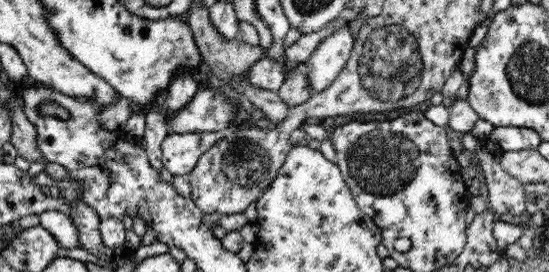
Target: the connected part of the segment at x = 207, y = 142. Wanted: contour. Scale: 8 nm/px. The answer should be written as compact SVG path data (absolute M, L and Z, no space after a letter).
M215 132L169 133L162 140L163 166L173 175L186 177L196 166L200 155L218 140Z

